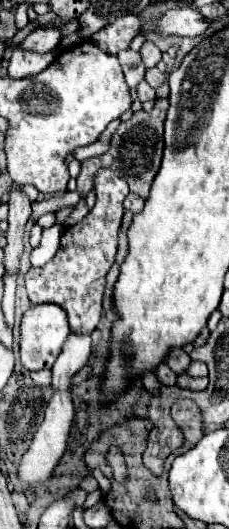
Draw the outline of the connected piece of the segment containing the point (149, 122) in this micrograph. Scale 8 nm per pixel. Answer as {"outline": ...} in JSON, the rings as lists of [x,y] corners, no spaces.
{"outline":[[[157,99],[155,107],[151,109],[151,113],[145,113],[145,111],[133,113],[133,117],[129,121],[121,123],[119,129],[113,133],[111,149],[105,155],[99,155],[99,157],[83,161],[81,173],[77,177],[77,189],[81,191],[83,197],[91,191],[97,171],[103,169],[103,167],[109,167],[111,171],[115,171],[117,175],[121,175],[129,183],[131,191],[135,191],[143,199],[147,199],[151,183],[153,183],[153,179],[155,179],[155,175],[159,171],[159,165],[161,165],[161,155],[163,155],[163,119],[165,119],[167,107],[169,107],[167,99]]]}

